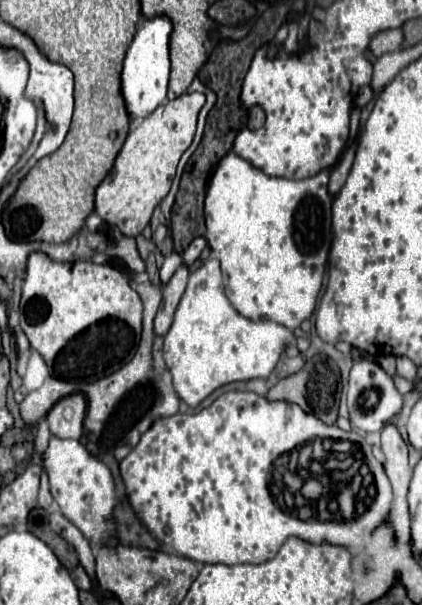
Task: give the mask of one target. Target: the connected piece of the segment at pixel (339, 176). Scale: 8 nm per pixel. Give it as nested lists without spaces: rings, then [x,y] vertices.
[[[352,145],[352,147],[344,153],[340,165],[330,173],[328,191],[330,191],[332,195],[336,195],[336,193],[340,191],[340,187],[346,183],[346,177],[348,177],[348,173],[350,173],[350,167],[352,167],[352,161],[354,161],[354,149],[356,149],[356,145]]]

